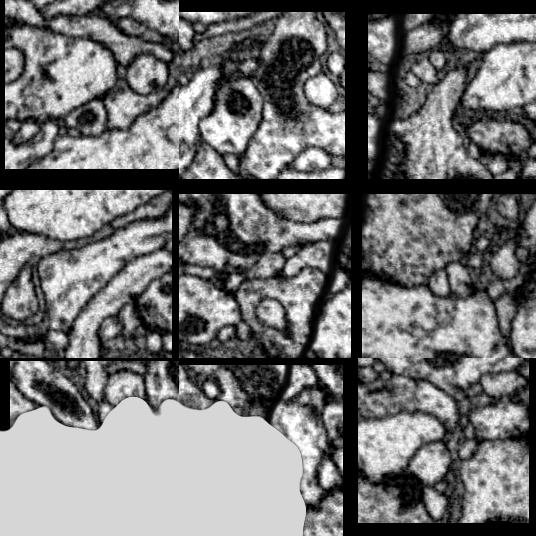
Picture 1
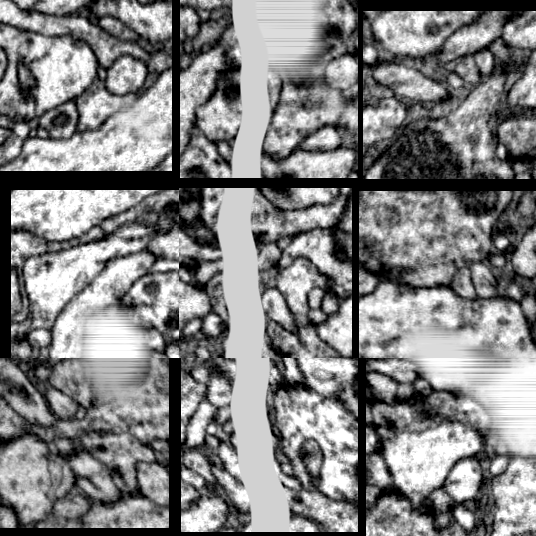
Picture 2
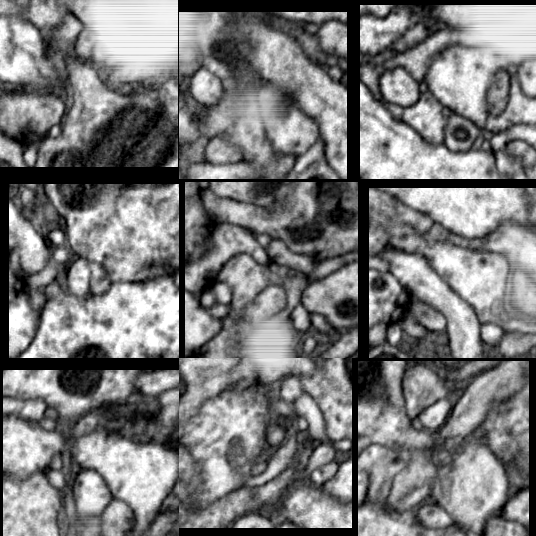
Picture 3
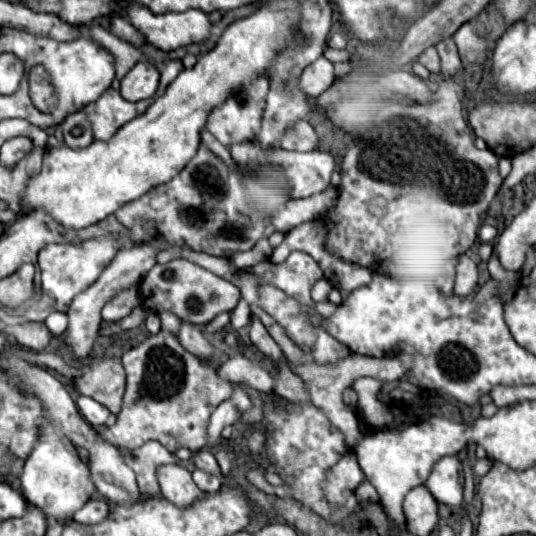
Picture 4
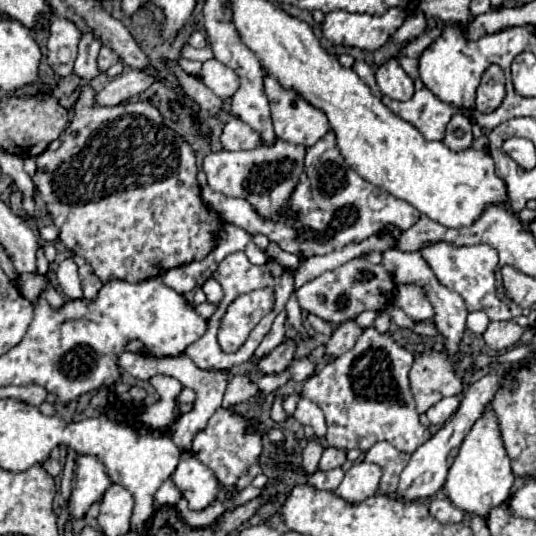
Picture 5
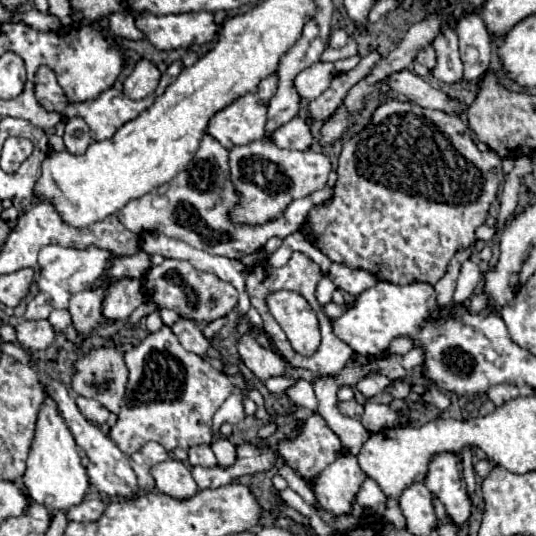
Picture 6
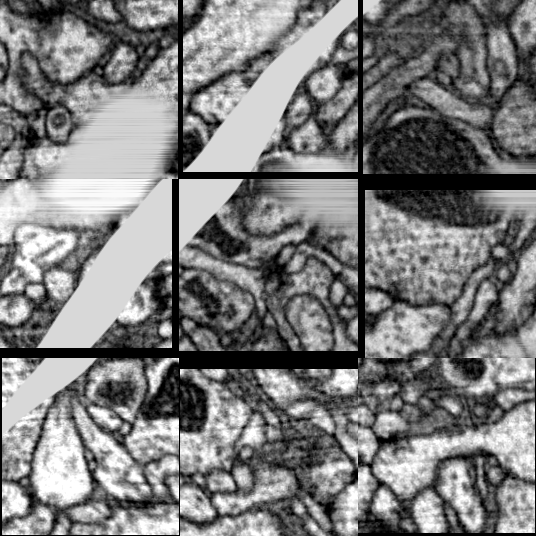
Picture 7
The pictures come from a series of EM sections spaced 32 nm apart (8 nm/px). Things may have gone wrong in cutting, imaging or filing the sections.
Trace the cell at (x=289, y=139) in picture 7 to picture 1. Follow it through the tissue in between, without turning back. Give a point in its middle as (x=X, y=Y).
(x=313, y=159)

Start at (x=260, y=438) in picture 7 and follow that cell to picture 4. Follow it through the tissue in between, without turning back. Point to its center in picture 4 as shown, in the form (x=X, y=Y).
(x=226, y=414)

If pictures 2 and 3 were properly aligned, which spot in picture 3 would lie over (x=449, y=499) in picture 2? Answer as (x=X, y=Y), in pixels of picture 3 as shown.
(x=107, y=512)

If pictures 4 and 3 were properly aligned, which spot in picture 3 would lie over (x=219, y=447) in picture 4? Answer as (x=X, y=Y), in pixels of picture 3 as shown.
(x=310, y=438)

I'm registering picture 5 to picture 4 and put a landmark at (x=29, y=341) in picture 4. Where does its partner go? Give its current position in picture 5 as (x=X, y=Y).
(x=506, y=341)

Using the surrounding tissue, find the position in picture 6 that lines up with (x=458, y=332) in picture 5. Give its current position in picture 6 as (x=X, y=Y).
(x=77, y=332)

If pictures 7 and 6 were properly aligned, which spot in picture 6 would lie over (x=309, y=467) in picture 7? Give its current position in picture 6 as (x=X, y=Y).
(x=292, y=443)

